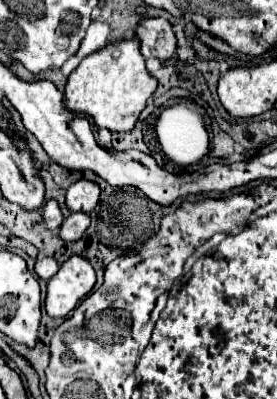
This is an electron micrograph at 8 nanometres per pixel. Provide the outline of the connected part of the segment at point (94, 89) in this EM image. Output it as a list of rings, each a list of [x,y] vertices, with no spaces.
[[[139,38],[109,42],[105,48],[89,54],[71,72],[65,86],[65,106],[75,114],[85,114],[93,118],[97,128],[107,128],[111,132],[133,130],[141,110],[153,98],[157,90],[157,80],[147,72],[145,58],[139,50]]]

